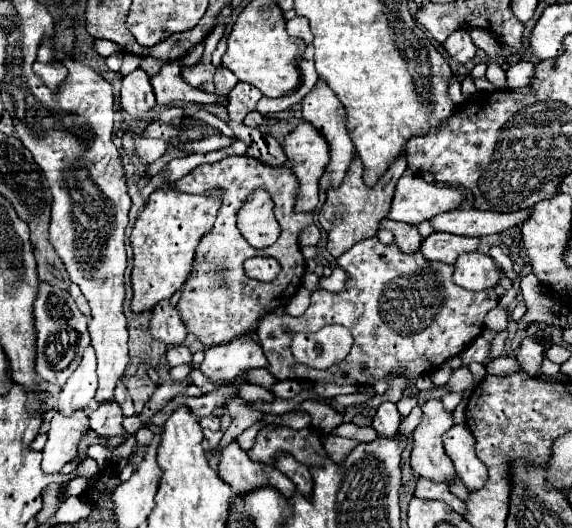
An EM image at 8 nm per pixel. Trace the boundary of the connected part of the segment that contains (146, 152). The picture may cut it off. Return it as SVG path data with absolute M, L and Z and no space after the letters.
M139 137L135 139L135 151L139 155L139 159L143 163L153 163L157 161L159 157L165 155L165 149L169 147L171 143L167 141L161 141L161 139L145 139L145 137Z

